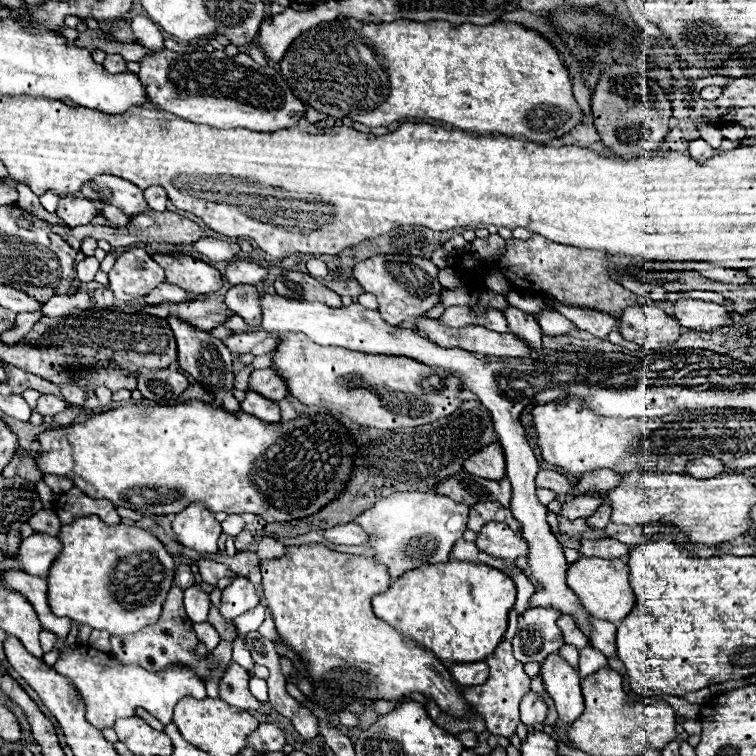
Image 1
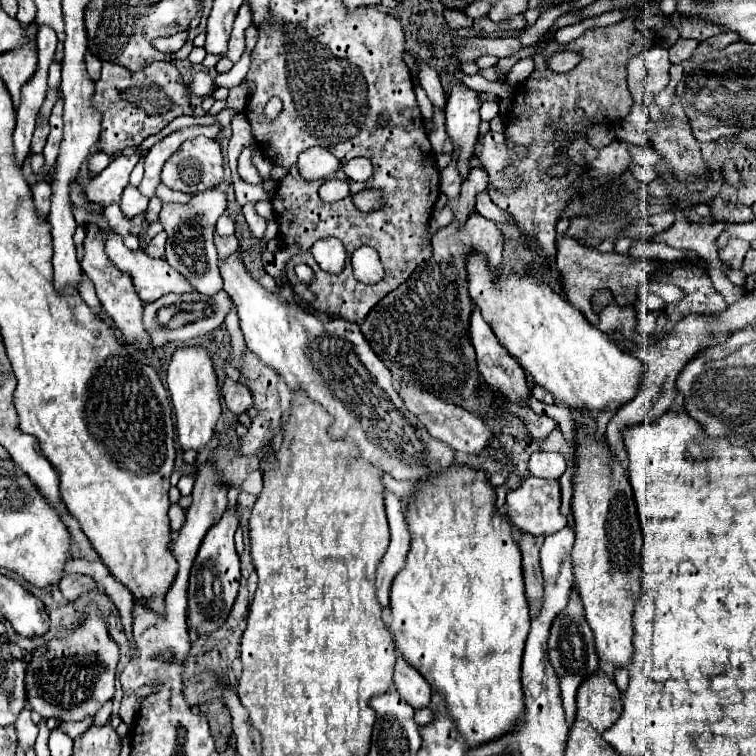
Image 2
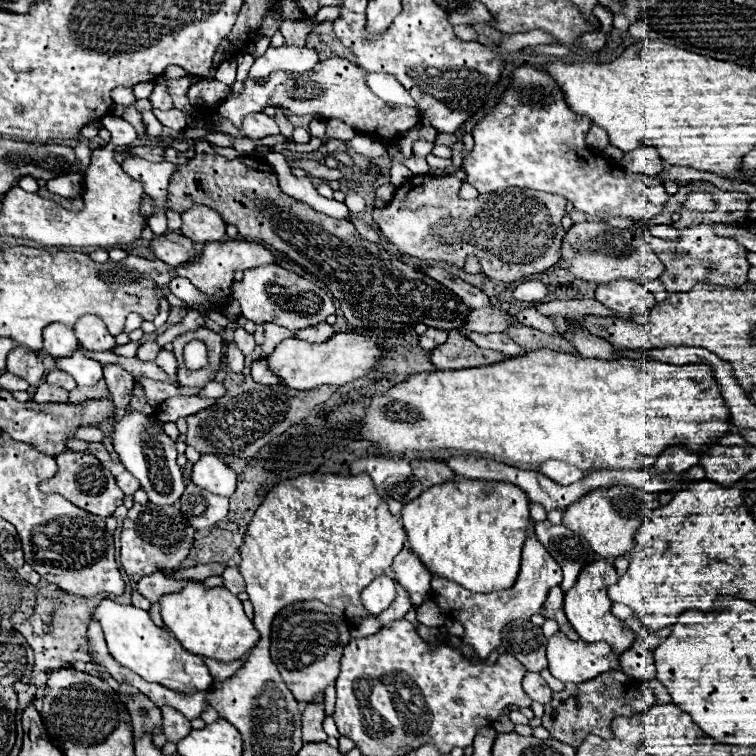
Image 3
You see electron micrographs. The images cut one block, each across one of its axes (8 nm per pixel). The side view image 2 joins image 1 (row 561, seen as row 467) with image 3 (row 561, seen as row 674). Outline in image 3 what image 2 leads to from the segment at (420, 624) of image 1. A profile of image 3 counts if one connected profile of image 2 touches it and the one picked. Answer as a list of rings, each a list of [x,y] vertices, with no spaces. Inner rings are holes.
[[[454,476],[442,486],[424,490],[414,502],[402,508],[402,524],[408,534],[410,548],[424,562],[424,566],[442,578],[448,578],[470,592],[488,594],[514,586],[520,570],[520,552],[526,540],[526,526],[530,522],[530,500],[518,486],[486,480],[470,480]]]

